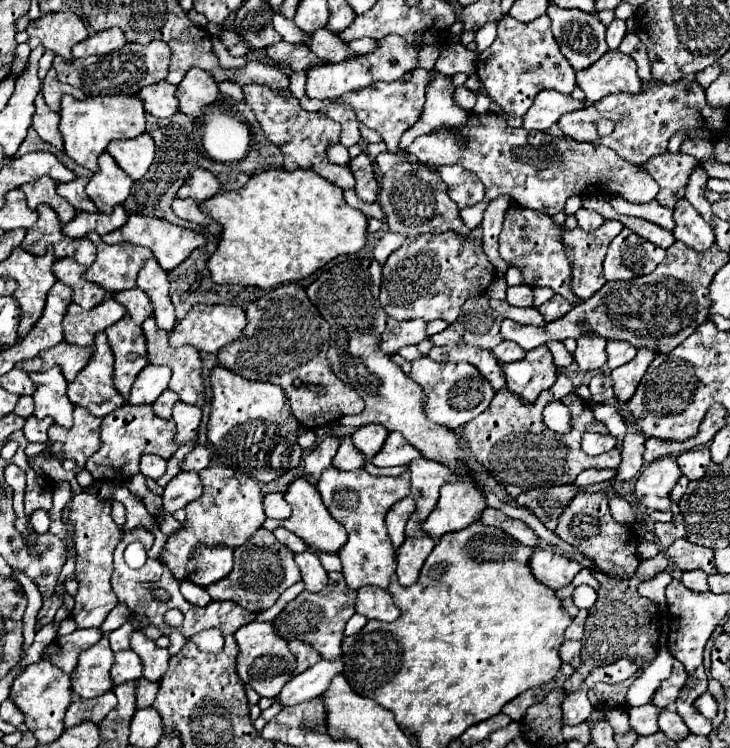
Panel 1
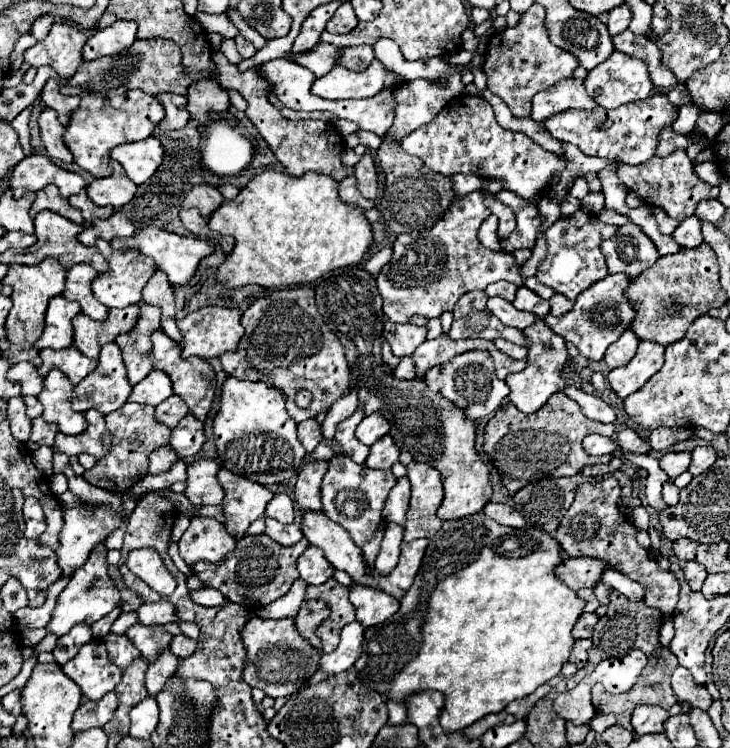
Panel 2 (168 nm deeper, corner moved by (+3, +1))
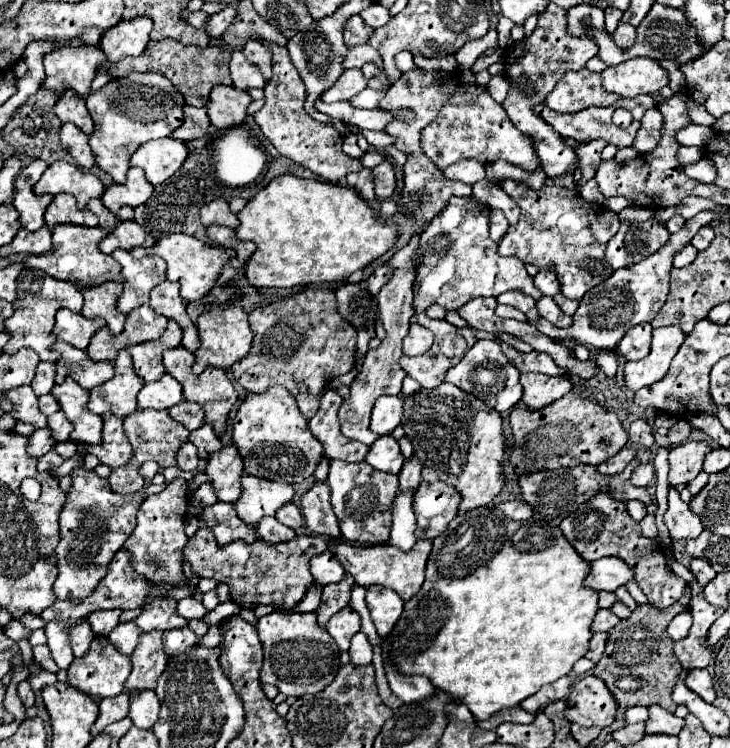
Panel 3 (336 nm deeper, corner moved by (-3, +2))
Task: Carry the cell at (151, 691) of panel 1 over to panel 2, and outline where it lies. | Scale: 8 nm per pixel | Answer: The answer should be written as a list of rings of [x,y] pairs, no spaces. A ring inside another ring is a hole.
[[[165,649],[165,653],[153,663],[149,665],[147,673],[145,673],[145,685],[147,685],[147,691],[151,697],[155,697],[159,691],[163,691],[165,683],[173,677],[175,669],[177,669],[177,657],[173,657],[169,653],[169,649]]]

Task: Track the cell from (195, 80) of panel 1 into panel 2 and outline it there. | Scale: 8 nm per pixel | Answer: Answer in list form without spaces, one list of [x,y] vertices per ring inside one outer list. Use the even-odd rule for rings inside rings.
[[[213,77],[189,85],[185,109],[199,123],[205,123],[209,119],[209,113],[219,113],[225,111],[227,107],[229,107],[229,95]]]

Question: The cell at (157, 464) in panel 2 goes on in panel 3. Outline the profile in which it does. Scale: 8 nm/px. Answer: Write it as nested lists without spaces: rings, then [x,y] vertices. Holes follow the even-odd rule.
[[[187,442],[183,444],[183,448],[179,448],[179,460],[177,460],[177,466],[183,468],[183,470],[189,470],[189,472],[195,472],[199,464],[199,458],[197,458],[197,448]]]

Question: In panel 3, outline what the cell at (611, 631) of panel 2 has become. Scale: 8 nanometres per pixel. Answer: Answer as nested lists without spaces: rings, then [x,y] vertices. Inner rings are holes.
[[[687,586],[687,590],[683,592],[683,598],[673,604],[671,608],[655,608],[651,604],[643,604],[637,606],[637,610],[633,610],[633,614],[627,620],[621,620],[611,632],[609,632],[609,640],[603,652],[601,662],[595,666],[593,674],[597,678],[601,678],[607,688],[611,690],[611,694],[615,696],[615,700],[619,702],[619,714],[617,722],[609,728],[619,730],[625,726],[625,710],[629,706],[651,706],[651,704],[659,704],[669,712],[675,712],[677,704],[671,700],[671,692],[675,686],[675,680],[679,678],[681,672],[681,664],[677,660],[677,656],[673,654],[673,640],[667,634],[667,624],[673,616],[677,616],[679,612],[683,612],[689,606],[691,600],[691,590]],[[621,676],[635,676],[635,678],[643,678],[641,686],[635,692],[625,692],[619,686],[615,686],[615,682]]]

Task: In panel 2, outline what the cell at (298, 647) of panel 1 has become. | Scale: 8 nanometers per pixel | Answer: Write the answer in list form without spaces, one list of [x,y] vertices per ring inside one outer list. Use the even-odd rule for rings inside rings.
[[[307,601],[301,605],[297,617],[295,617],[295,627],[303,639],[307,639],[317,651],[321,651],[321,641],[315,635],[317,625],[329,617],[329,607],[323,601]]]

